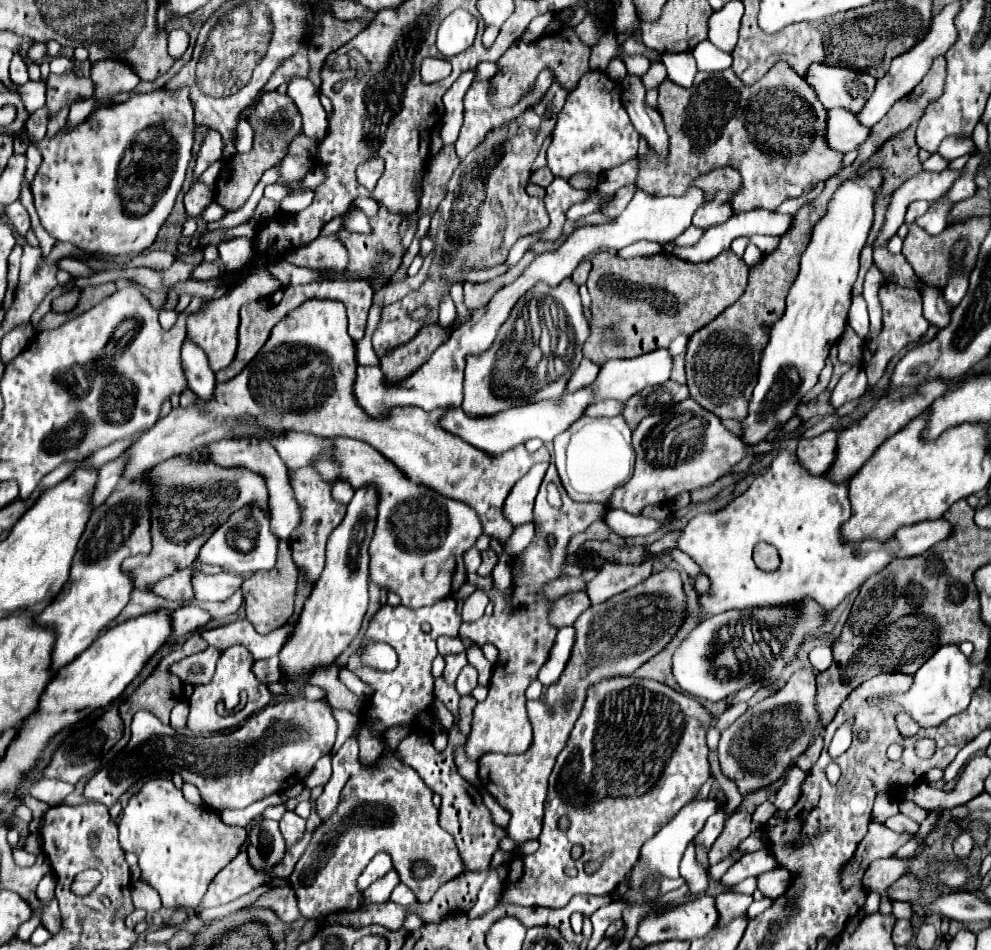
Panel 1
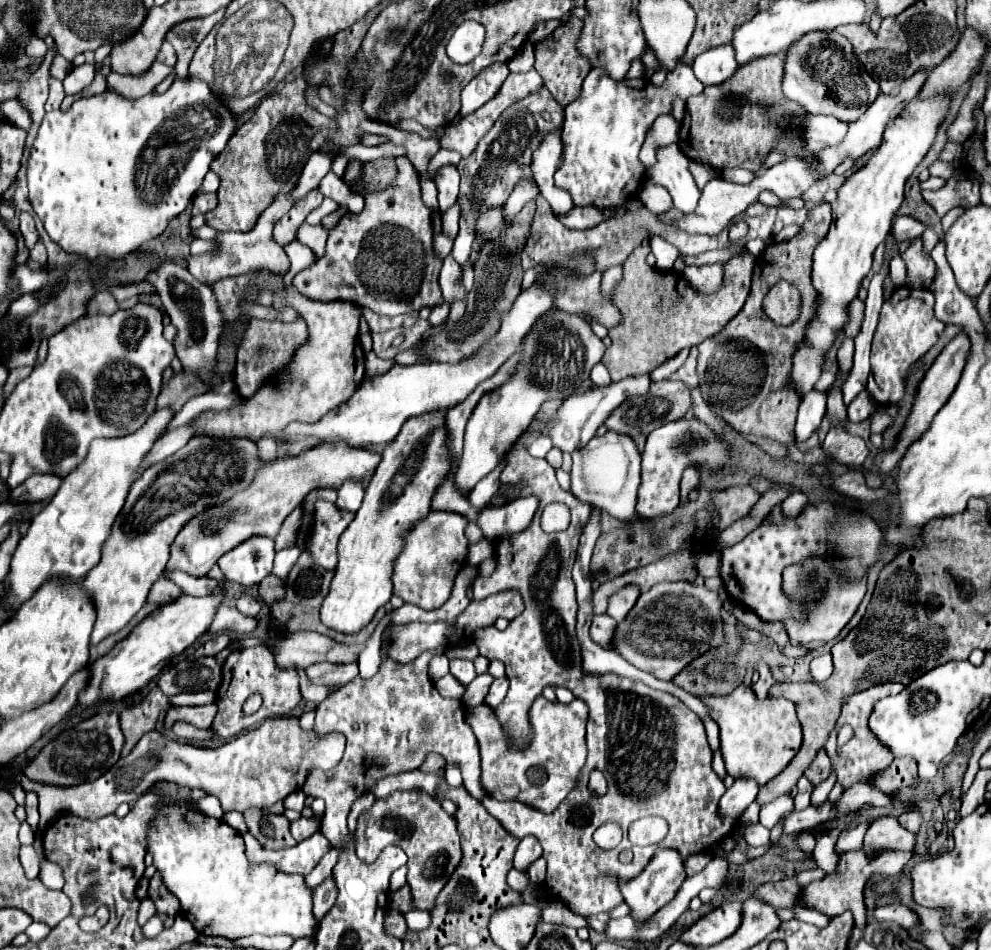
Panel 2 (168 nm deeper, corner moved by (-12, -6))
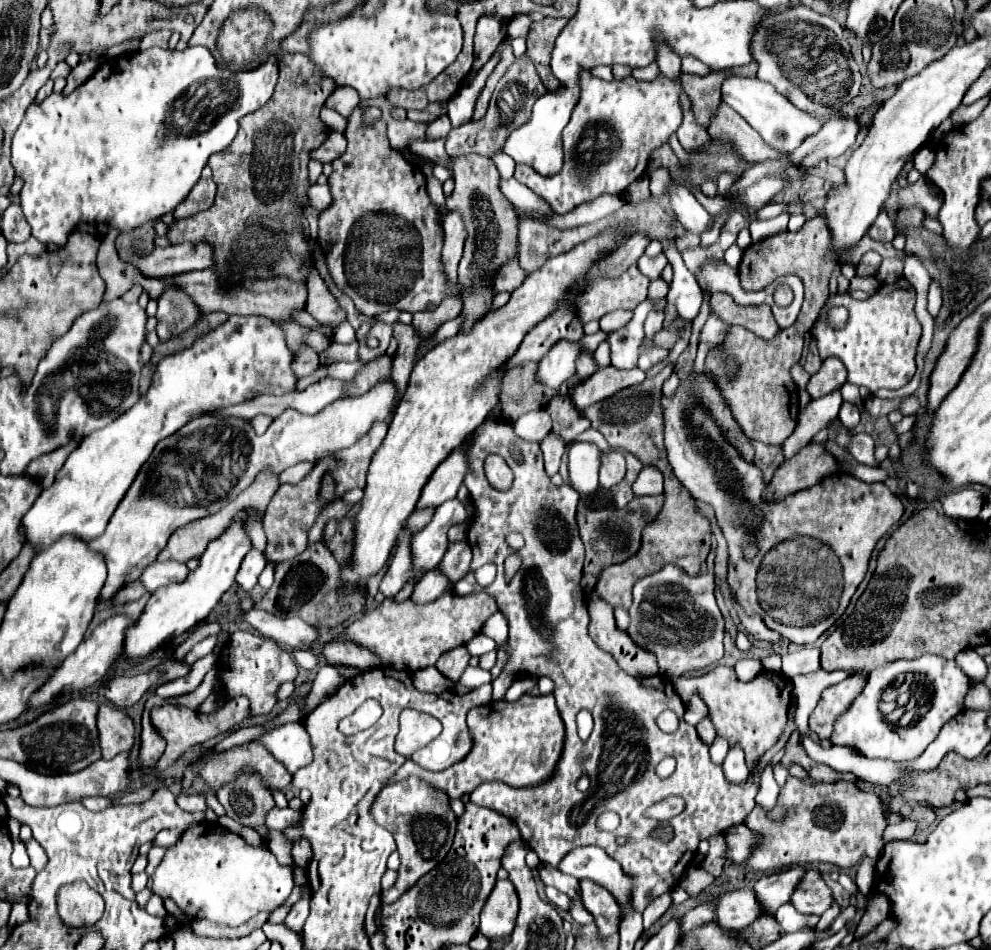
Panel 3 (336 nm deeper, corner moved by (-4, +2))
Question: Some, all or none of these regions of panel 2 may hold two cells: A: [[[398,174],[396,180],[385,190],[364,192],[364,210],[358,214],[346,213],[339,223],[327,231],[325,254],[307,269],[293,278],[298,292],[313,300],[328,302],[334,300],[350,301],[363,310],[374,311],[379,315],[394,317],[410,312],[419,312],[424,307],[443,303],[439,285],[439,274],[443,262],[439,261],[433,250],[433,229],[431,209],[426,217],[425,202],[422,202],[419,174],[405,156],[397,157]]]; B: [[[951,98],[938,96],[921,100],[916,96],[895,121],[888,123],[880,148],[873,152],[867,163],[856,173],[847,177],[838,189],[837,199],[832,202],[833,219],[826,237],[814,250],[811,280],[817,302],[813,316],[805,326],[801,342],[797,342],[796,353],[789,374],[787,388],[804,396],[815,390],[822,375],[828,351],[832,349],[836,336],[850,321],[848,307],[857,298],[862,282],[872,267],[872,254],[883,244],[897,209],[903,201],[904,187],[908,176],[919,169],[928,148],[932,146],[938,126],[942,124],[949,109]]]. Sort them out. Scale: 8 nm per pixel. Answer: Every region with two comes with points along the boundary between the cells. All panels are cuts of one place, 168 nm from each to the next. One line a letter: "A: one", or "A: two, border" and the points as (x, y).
A: one
B: one

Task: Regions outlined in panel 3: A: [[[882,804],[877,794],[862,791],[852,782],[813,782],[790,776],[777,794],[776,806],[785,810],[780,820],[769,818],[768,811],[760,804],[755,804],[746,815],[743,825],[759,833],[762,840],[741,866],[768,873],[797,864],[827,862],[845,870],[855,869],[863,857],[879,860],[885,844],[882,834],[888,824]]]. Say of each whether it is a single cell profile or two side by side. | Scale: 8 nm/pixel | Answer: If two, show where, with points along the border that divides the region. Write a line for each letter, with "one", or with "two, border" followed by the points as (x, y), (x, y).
A: one

